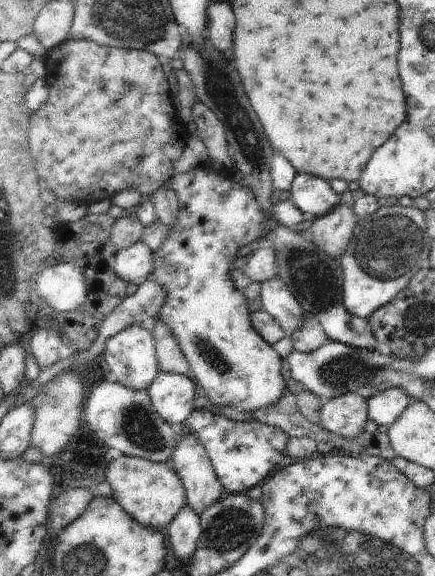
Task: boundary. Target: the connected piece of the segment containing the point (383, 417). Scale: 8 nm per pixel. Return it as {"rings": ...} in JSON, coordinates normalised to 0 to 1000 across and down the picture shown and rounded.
{"rings":[[[903,672],[848,694],[851,724],[876,745],[897,741],[947,700],[926,674]]]}

